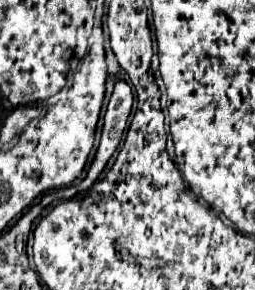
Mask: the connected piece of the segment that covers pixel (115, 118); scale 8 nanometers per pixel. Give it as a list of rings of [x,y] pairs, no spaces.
[[[119,79],[115,83],[113,95],[111,95],[109,105],[107,105],[107,113],[105,113],[105,119],[103,119],[105,123],[103,123],[103,131],[101,131],[101,143],[99,143],[95,159],[93,159],[91,167],[89,167],[89,173],[83,179],[83,189],[89,189],[97,181],[99,173],[105,169],[105,163],[115,153],[115,149],[119,145],[119,139],[123,135],[123,129],[127,125],[131,105],[133,105],[131,87],[123,79]]]

